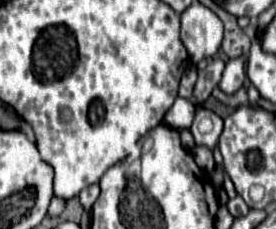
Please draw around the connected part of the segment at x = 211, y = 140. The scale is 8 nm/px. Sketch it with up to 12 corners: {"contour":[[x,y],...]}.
{"contour":[[198,108],[190,132],[196,144],[214,148],[222,118]]}

